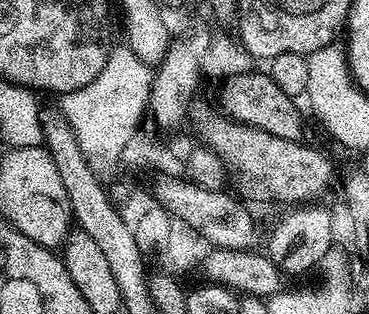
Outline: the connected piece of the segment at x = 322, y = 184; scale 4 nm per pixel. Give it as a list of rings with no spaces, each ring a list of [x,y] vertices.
[[[228,116],[209,117],[205,121],[205,126],[201,129],[201,137],[204,144],[221,160],[225,165],[228,176],[231,178],[232,188],[246,202],[253,201],[297,201],[293,203],[305,203],[308,197],[317,196],[329,183],[333,177],[333,169],[329,166],[329,161],[317,149],[305,145],[301,141],[288,141],[279,139],[279,135],[271,135],[259,127],[245,125],[242,121],[230,119]]]

